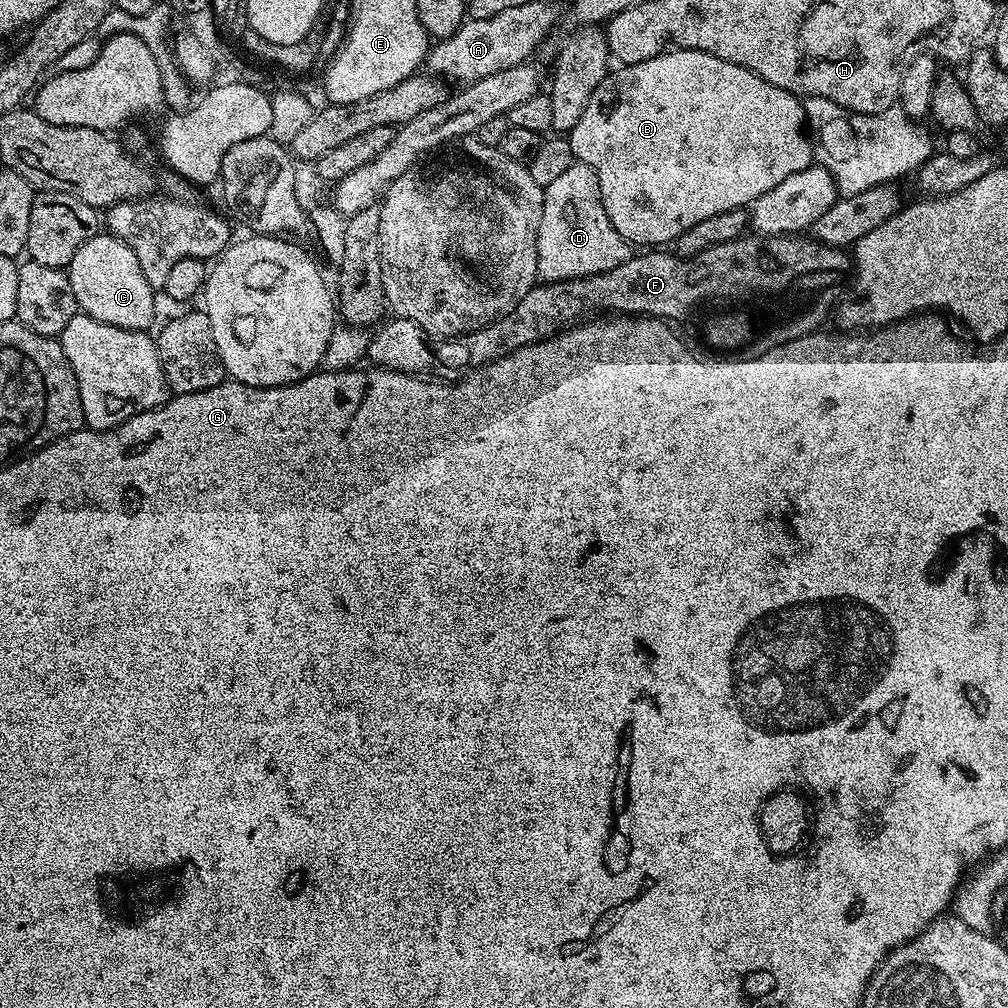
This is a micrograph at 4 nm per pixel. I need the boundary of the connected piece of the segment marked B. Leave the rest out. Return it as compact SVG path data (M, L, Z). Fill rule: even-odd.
M689 48L665 50L646 62L625 64L617 67L590 94L590 102L586 102L586 110L582 110L582 118L578 118L578 126L574 126L566 138L572 147L573 157L581 164L588 164L594 174L598 174L598 186L602 194L602 206L606 210L606 218L610 218L610 226L622 234L622 238L633 246L668 246L677 240L690 226L698 226L698 222L706 222L706 218L714 218L714 214L722 214L726 210L751 206L766 190L774 190L782 178L789 174L798 174L802 170L813 167L814 149L806 135L806 121L801 97L792 92L782 90L766 78L758 78L750 70L738 66L734 62L726 62L714 54L706 54Z

